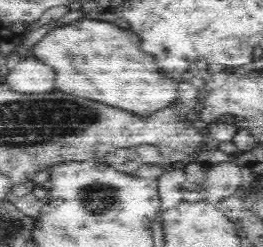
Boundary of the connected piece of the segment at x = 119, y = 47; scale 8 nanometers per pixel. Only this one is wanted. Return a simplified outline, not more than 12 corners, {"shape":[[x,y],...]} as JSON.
{"shape":[[83,17],[32,48],[55,88],[148,115],[177,100],[139,38]]}

